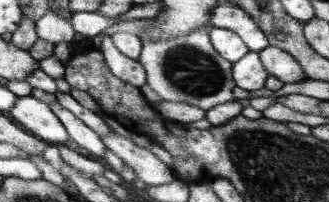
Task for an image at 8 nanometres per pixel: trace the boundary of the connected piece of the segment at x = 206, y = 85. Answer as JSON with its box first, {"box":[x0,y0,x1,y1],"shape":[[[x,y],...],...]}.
{"box":[104,19,239,112],"shape":[[[134,19],[122,21],[118,25],[108,27],[104,33],[132,33],[143,44],[142,52],[137,60],[147,73],[147,84],[165,101],[186,102],[208,112],[216,105],[228,101],[239,101],[234,94],[235,84],[232,75],[234,63],[222,58],[212,46],[208,29],[188,33],[188,37],[176,37],[166,41],[148,41],[144,39],[150,21]]]}

